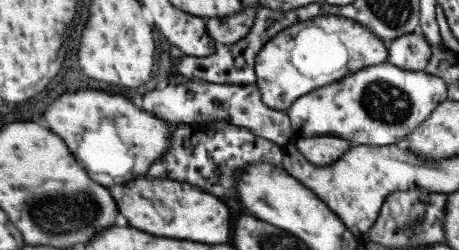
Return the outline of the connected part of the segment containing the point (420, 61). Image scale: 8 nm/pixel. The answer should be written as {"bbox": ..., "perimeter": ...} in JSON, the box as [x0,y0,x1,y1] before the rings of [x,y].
{"bbox":[386,32,431,71],"perimeter":[[[413,32],[400,35],[387,43],[386,61],[399,69],[409,71],[423,70],[431,57],[430,43]]]}

